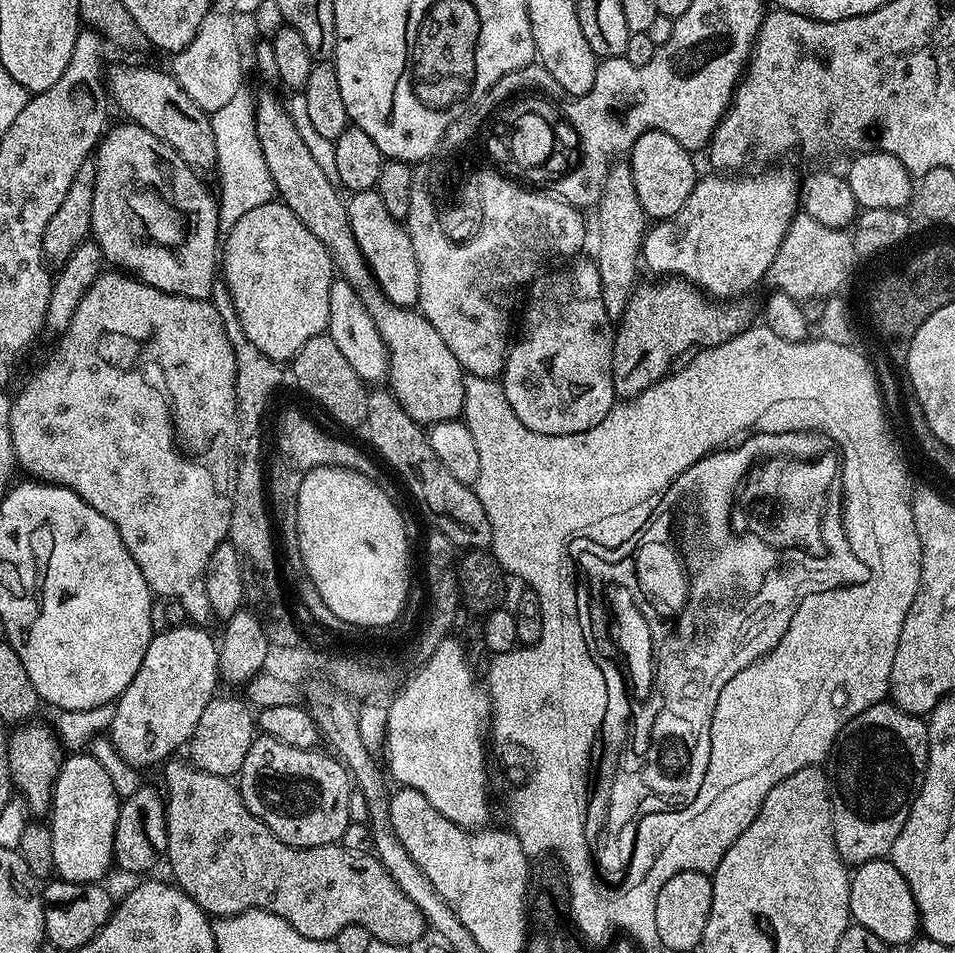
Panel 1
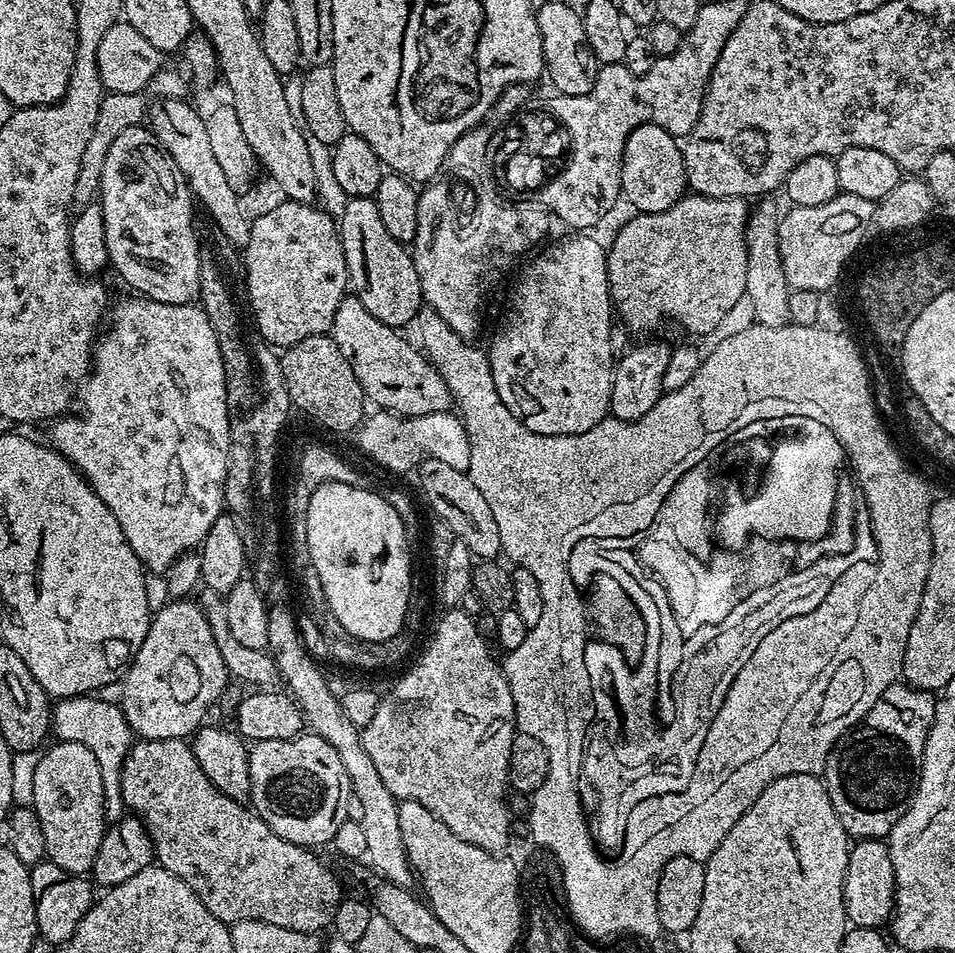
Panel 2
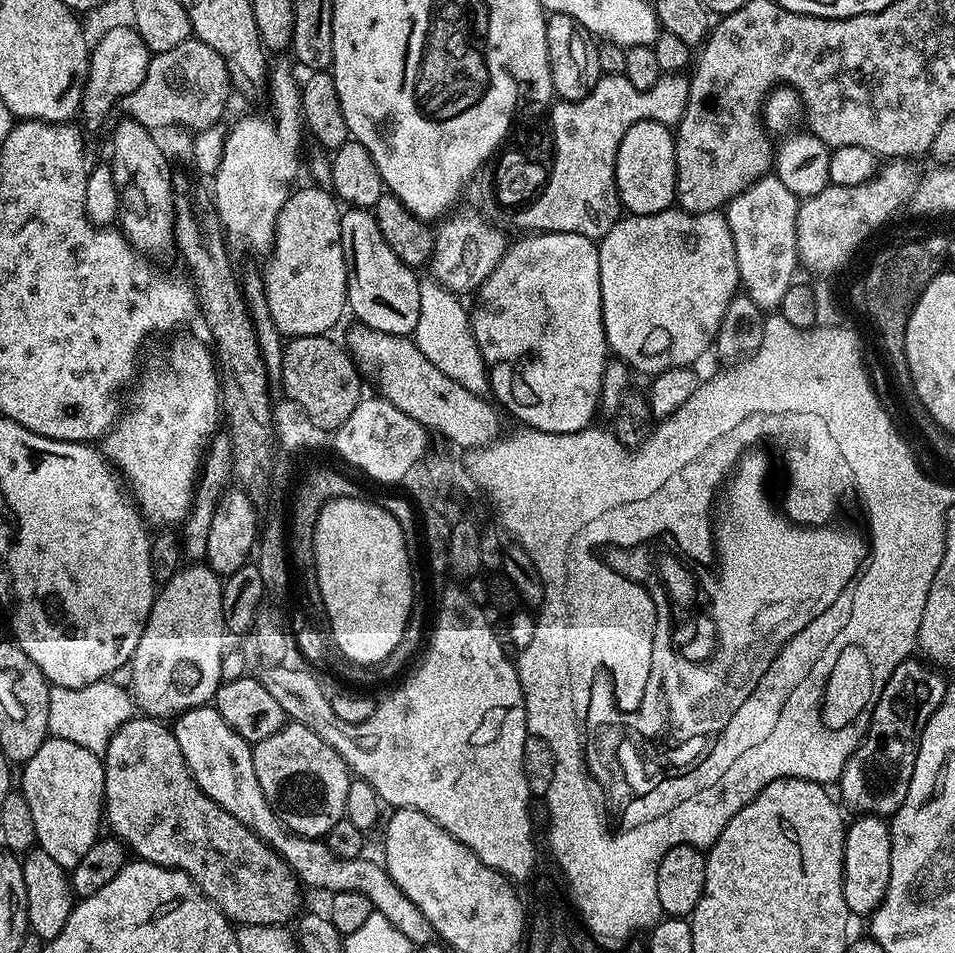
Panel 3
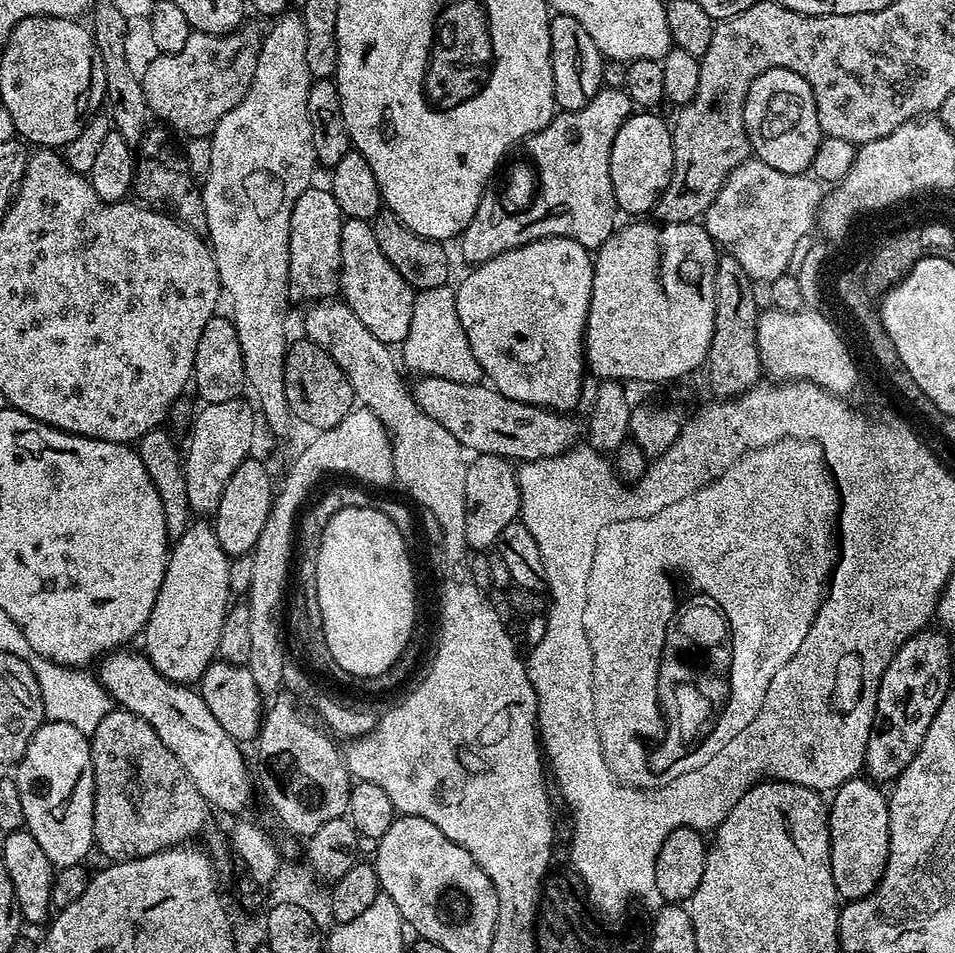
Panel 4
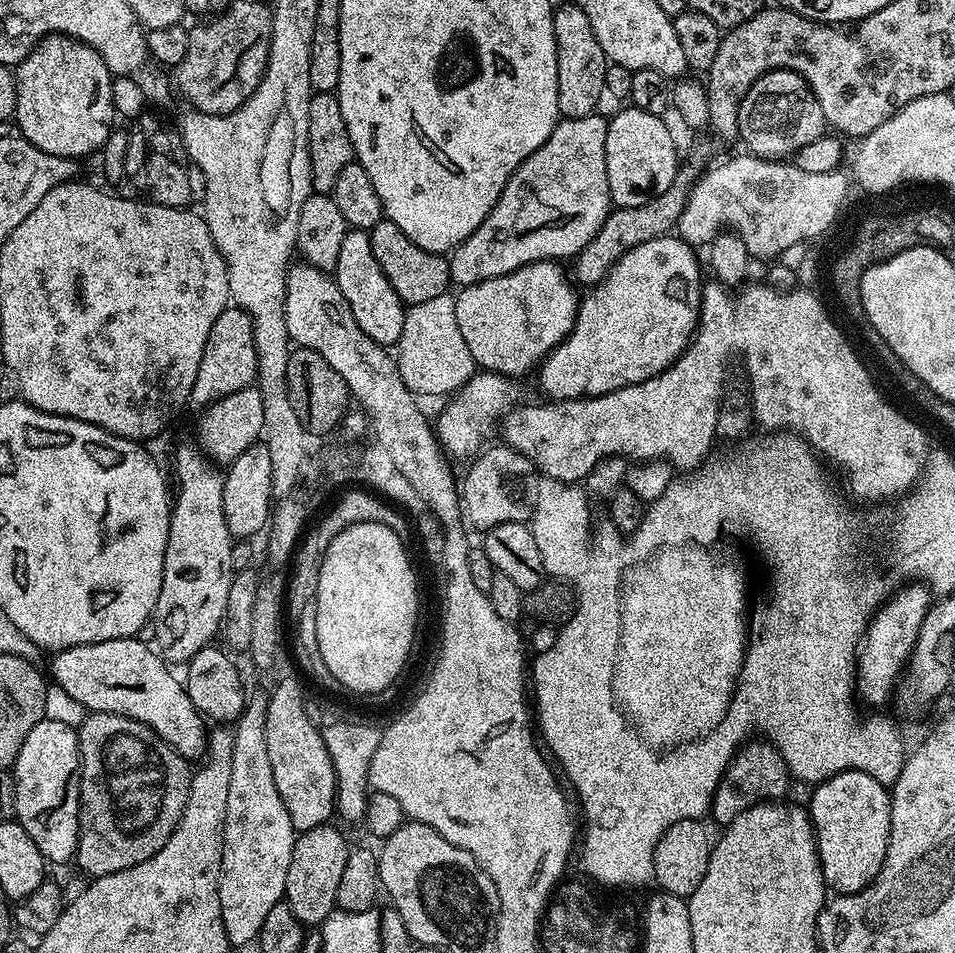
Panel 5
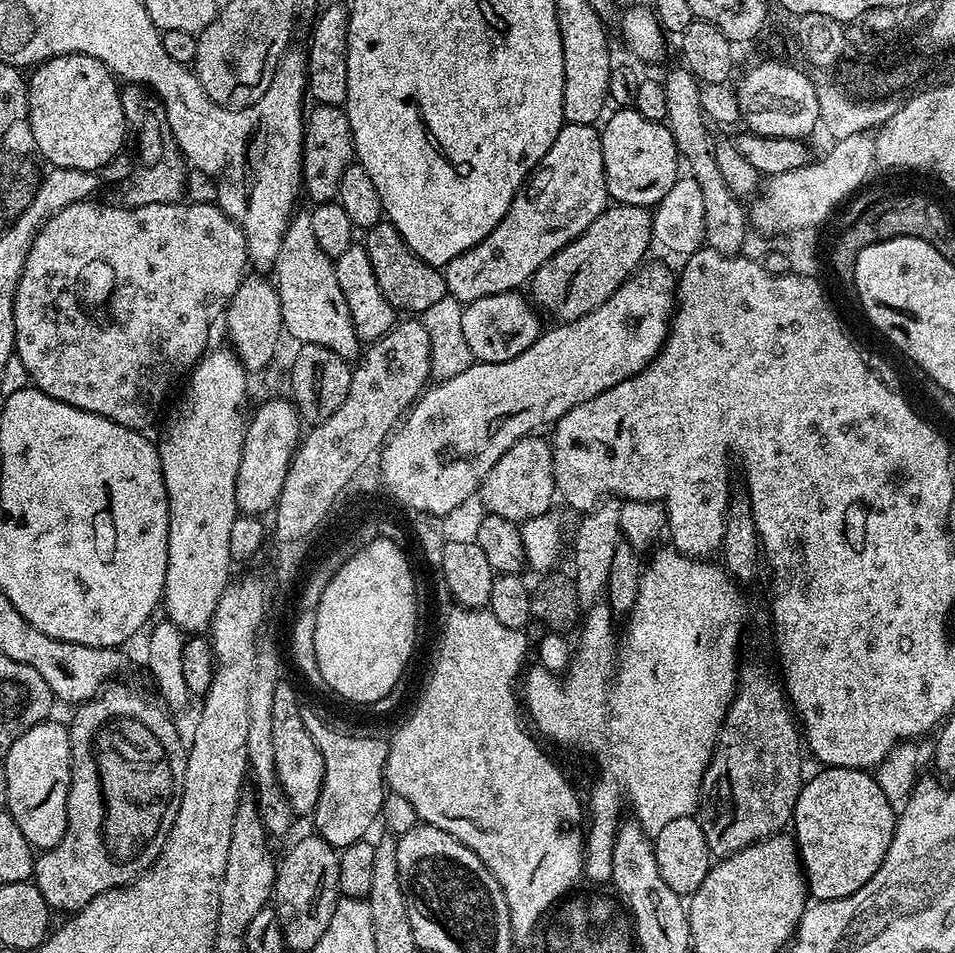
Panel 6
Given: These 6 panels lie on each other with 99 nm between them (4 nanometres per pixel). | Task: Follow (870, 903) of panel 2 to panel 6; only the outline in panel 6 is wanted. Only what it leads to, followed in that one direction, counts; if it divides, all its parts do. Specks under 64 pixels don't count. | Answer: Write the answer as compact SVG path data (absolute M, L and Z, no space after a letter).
M829 767L820 771L824 772L817 776L809 775L800 785L798 802L790 821L796 847L800 850L800 862L804 865L804 878L808 882L808 891L813 901L846 898L862 890L862 886L866 886L866 882L870 882L870 878L878 874L886 858L886 850L890 850L898 815L886 794L882 794L882 786L871 771Z

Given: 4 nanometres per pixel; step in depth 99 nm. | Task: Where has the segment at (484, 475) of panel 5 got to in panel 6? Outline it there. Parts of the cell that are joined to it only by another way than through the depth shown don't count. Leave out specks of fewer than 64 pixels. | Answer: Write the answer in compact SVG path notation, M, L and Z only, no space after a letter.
M543 435L524 436L494 462L494 470L486 474L480 483L478 500L484 503L485 513L493 512L507 520L525 522L553 511L552 496L557 495L554 474L552 473L552 445Z

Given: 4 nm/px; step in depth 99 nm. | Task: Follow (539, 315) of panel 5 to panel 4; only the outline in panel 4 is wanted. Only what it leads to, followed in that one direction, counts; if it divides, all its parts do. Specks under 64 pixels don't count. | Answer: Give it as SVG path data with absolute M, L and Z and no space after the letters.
M547 236L541 240L530 242L526 246L518 246L514 250L506 250L506 254L498 254L498 258L490 258L490 262L477 264L460 285L455 285L456 309L458 322L462 322L462 330L466 330L466 338L470 342L470 350L474 350L474 358L478 358L480 371L490 381L491 387L506 398L517 400L523 404L533 404L538 408L547 408L553 412L571 413L572 407L580 400L580 391L584 388L586 377L586 361L584 359L584 331L590 310L590 294L592 293L592 266L594 256L587 248L583 248L572 238Z

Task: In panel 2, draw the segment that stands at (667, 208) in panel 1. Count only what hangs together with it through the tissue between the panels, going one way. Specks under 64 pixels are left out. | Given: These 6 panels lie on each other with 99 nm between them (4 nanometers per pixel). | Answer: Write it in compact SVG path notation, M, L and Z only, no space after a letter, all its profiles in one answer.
M657 124L638 126L626 138L624 157L620 163L620 191L623 199L636 207L637 213L670 210L683 200L688 188L684 169L684 153L677 137Z

